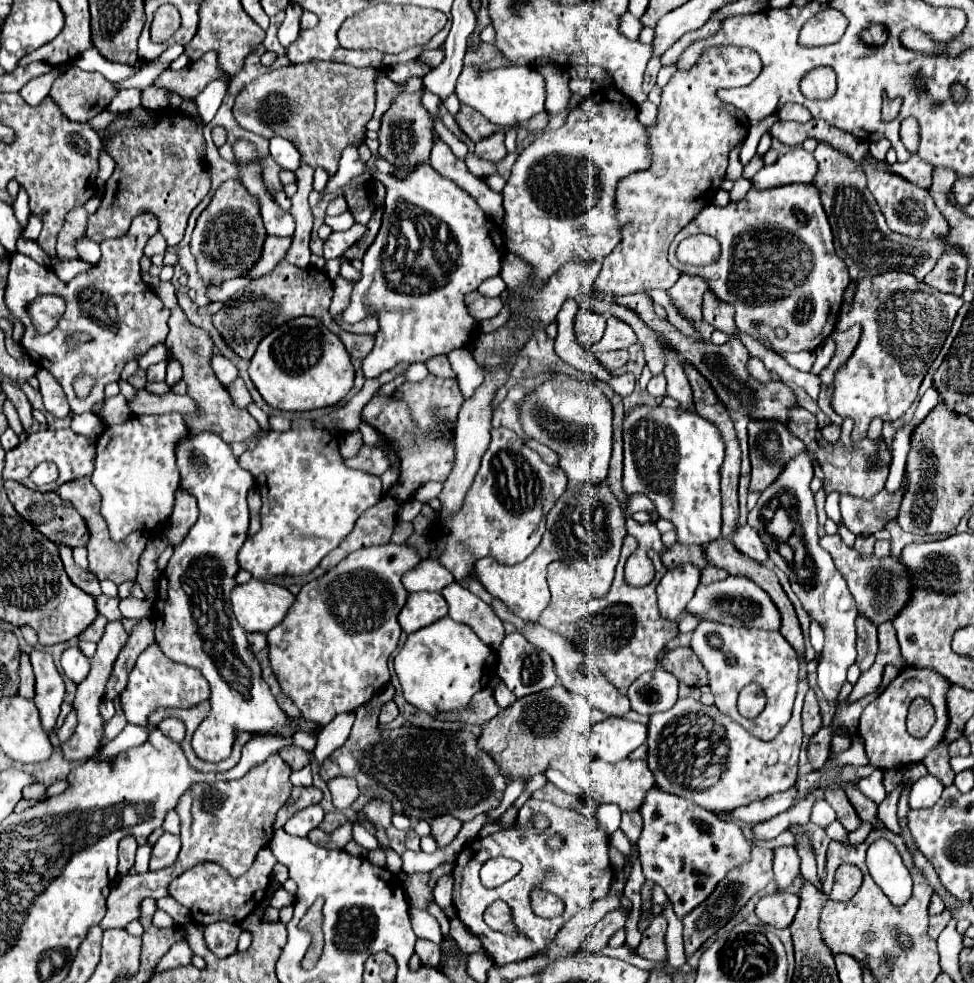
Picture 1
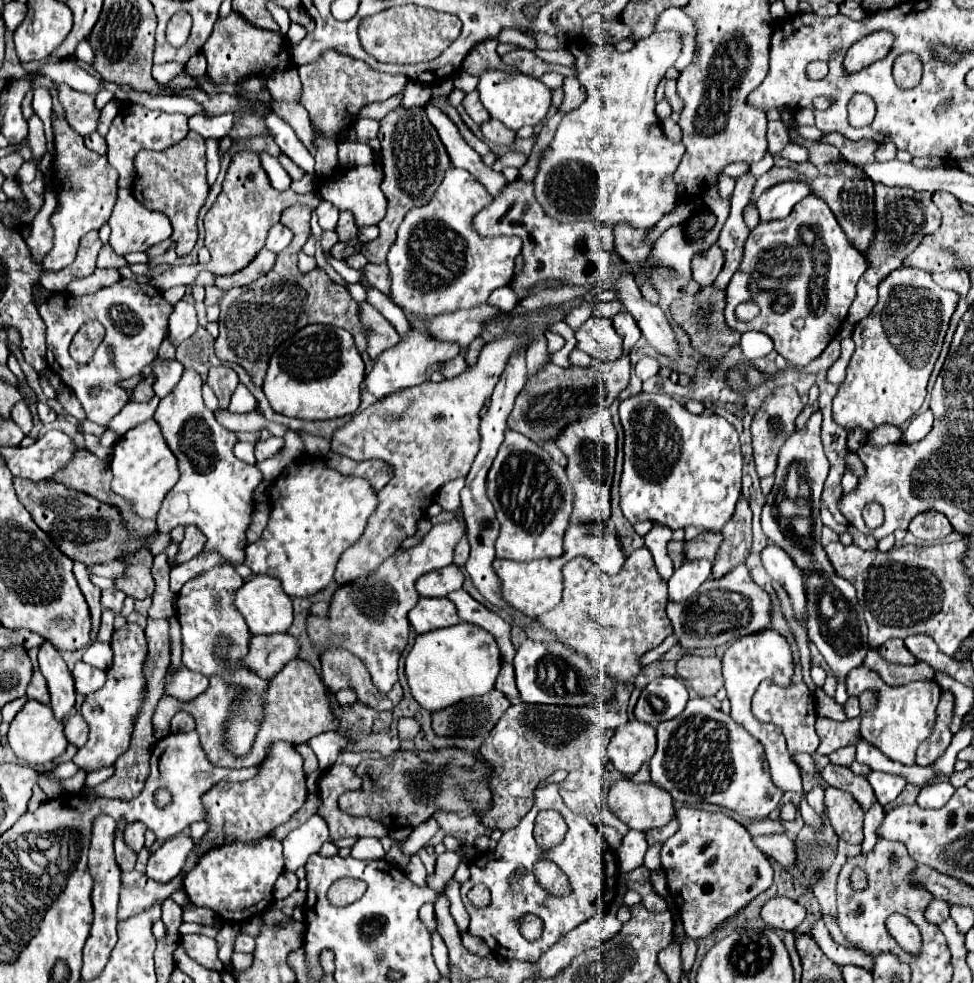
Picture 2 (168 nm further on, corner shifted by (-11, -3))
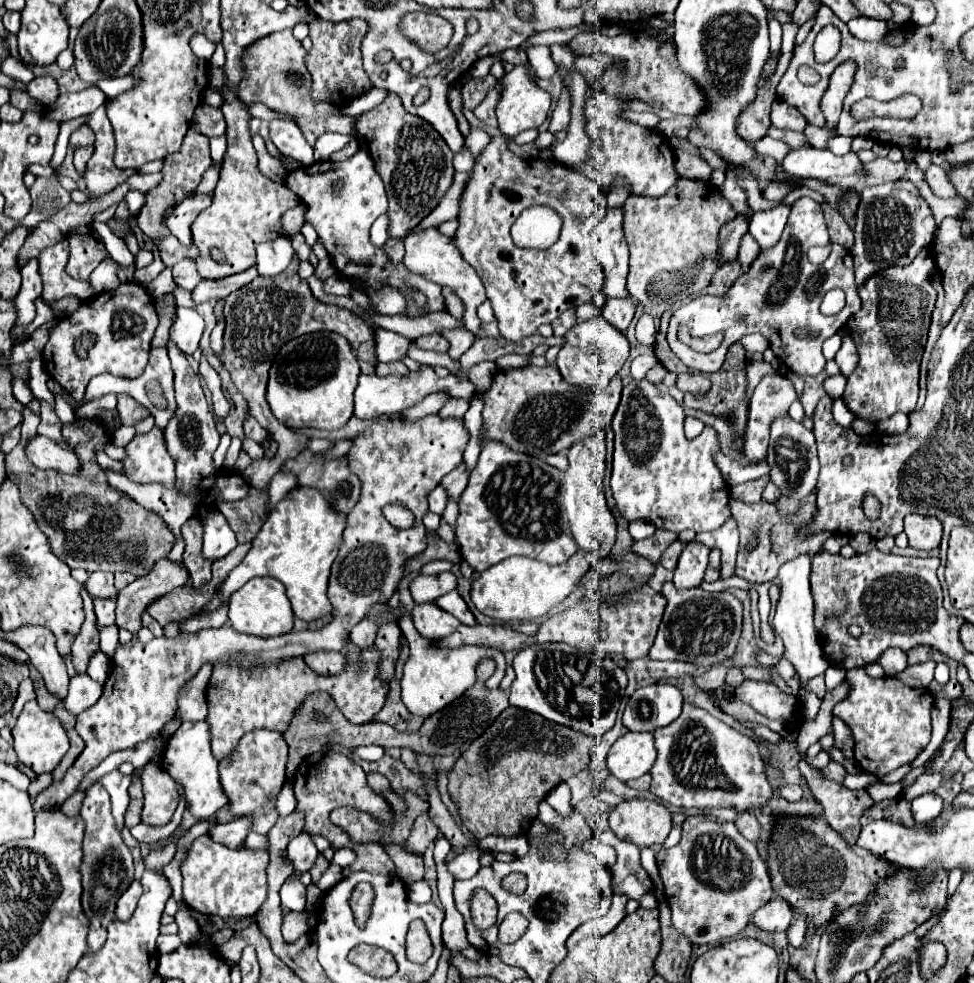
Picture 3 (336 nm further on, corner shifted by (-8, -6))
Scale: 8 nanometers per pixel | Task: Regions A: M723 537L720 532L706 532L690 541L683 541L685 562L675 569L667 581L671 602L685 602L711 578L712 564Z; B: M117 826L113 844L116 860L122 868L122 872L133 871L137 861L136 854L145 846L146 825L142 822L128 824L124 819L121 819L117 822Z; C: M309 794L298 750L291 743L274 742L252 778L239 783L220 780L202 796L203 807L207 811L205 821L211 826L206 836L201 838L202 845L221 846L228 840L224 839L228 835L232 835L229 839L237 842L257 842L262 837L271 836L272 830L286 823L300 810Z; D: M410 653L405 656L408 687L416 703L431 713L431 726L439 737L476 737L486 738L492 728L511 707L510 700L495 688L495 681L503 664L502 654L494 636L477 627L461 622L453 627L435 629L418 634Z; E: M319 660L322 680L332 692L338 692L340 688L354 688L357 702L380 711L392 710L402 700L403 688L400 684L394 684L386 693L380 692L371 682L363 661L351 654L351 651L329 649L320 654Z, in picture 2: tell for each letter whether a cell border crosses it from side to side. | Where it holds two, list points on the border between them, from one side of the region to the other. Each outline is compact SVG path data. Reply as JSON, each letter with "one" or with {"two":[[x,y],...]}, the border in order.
{"A":{"two":[[685,561],[706,558],[712,562]]},"B":{"two":[[128,824],[123,830],[123,838],[136,852]]},"C":"one","D":{"two":[[494,688],[484,694],[458,700],[431,714]]},"E":"one"}

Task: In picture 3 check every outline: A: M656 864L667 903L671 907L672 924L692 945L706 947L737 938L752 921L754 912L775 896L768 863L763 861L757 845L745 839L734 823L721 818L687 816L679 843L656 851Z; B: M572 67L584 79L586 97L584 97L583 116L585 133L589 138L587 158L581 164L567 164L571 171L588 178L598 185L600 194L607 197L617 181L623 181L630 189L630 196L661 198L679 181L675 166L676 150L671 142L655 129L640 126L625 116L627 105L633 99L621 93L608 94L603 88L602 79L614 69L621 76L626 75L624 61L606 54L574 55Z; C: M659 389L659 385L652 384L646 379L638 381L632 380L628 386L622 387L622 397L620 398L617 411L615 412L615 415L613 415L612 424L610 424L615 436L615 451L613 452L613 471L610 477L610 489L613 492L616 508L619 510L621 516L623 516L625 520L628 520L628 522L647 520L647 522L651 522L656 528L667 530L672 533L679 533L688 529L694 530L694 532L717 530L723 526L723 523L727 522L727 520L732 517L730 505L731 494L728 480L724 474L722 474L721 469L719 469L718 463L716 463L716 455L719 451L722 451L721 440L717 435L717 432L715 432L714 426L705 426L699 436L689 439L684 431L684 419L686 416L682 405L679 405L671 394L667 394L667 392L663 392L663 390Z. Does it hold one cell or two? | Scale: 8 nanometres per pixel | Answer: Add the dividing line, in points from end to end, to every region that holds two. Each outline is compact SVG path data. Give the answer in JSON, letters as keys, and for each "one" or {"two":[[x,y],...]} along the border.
{"A":"one","B":"one","C":"one"}

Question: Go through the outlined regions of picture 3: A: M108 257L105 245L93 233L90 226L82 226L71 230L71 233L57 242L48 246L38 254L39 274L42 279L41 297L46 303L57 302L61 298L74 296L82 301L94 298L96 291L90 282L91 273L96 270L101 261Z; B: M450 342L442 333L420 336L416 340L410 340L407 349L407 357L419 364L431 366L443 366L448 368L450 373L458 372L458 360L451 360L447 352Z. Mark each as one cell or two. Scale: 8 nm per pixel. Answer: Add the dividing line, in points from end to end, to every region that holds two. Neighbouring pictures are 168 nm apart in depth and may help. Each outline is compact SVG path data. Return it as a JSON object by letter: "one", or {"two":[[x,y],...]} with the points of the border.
{"A":{"two":[[66,236],[69,248],[65,267],[66,272],[71,277],[89,281]]},"B":{"two":[[416,340],[415,342],[424,349],[446,353]]}}

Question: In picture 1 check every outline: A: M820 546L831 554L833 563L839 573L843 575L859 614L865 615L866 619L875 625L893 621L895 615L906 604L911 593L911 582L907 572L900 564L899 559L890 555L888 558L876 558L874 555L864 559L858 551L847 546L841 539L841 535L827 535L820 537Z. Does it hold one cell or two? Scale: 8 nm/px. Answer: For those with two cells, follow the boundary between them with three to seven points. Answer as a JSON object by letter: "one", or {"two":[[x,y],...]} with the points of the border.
{"A":"one"}

